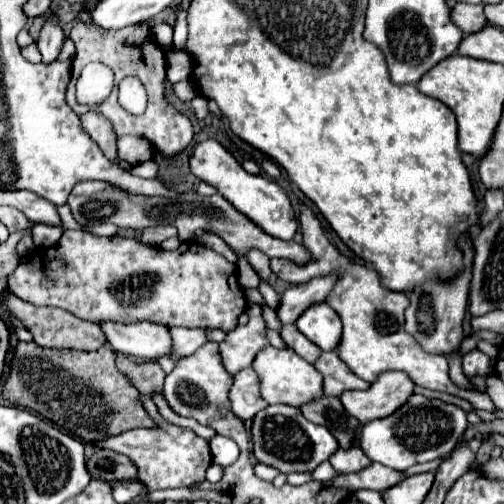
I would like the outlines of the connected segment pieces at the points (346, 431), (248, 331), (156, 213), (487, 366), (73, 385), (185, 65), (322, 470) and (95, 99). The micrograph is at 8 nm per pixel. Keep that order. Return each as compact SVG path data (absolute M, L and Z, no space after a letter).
M322 395L318 399L312 399L310 403L304 403L300 411L308 421L328 427L342 449L352 447L352 439L356 437L360 421L344 411L338 397Z
M250 305L248 307L248 325L240 325L234 331L230 331L226 335L226 339L220 343L220 357L222 357L222 365L228 373L236 373L244 367L252 365L252 359L256 357L256 353L268 345L266 337L264 337L264 319L262 319L262 311L258 305Z
M82 181L78 183L68 199L68 205L72 209L74 219L80 225L98 225L98 223L114 223L122 229L148 229L154 225L172 225L178 229L180 241L190 241L194 237L196 229L206 229L222 237L238 255L240 255L240 265L238 265L238 283L244 291L256 289L258 279L256 271L246 259L246 253L250 249L260 249L268 257L286 257L296 263L306 263L310 259L308 251L304 251L302 245L296 241L282 241L276 237L270 237L264 233L260 227L256 227L250 219L240 215L222 195L212 195L212 197L202 197L198 193L184 193L178 199L152 199L144 195L130 195L118 187L112 187L110 183L104 181Z
M478 349L470 351L468 355L464 355L464 359L462 359L462 369L464 369L464 375L466 375L468 379L492 375L492 363L490 363L490 359L488 359L482 351L478 351Z
M18 341L10 375L2 387L2 397L14 407L24 407L50 419L54 425L80 437L84 443L94 443L96 439L106 439L108 435L118 435L120 431L134 427L154 427L152 419L138 403L138 391L128 383L128 379L124 379L124 375L120 375L120 371L116 371L114 357L114 351L108 347L86 353L74 349L44 349L36 343Z
M171 51L166 56L167 69L166 79L175 84L183 79L190 77L192 73L191 59L181 51Z
M324 461L322 465L318 465L318 467L312 471L312 477L314 477L316 481L328 481L328 479L332 479L332 475L338 475L338 473L332 469L332 465L330 465L328 461Z
M90 63L84 67L78 79L76 97L78 103L96 105L108 97L110 89L112 89L112 69L102 63Z

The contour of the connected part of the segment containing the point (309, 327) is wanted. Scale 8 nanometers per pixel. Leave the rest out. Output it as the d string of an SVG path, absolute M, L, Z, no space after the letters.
M326 303L310 305L296 321L296 327L322 351L334 351L340 341L340 317Z

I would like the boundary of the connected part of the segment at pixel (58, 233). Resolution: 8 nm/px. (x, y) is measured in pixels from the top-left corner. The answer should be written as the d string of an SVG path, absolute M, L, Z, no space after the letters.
M34 224L31 236L36 247L51 247L55 245L62 236L63 231L48 225Z

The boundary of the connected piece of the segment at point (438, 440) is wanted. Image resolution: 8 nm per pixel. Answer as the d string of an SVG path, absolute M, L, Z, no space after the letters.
M410 395L408 401L384 419L364 423L360 427L358 443L370 461L382 463L396 471L406 471L408 467L436 457L448 455L460 443L468 427L466 411L458 405L444 403L442 399L428 399L424 395Z

